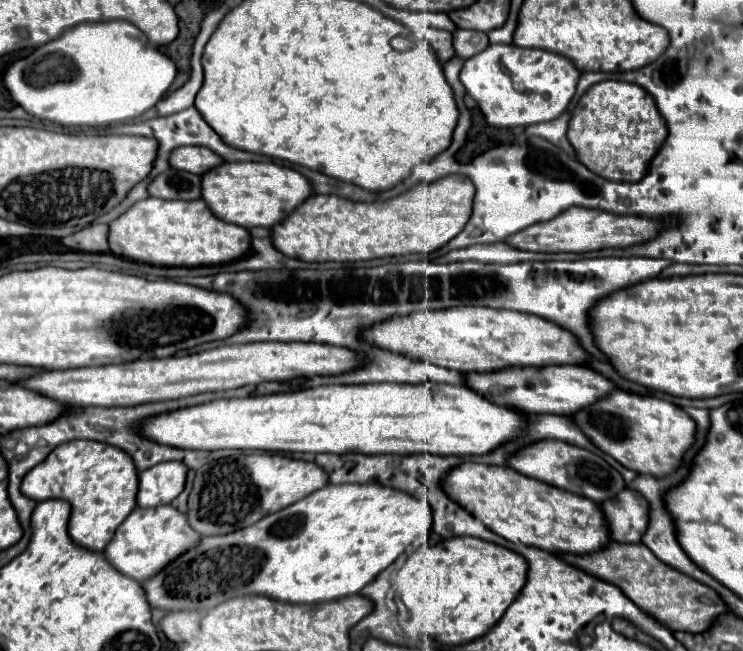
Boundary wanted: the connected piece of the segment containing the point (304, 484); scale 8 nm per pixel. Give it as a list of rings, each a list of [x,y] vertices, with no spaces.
[[[236,454],[204,464],[188,498],[188,524],[202,536],[230,534],[274,514],[326,486],[326,474],[312,462],[280,454]]]

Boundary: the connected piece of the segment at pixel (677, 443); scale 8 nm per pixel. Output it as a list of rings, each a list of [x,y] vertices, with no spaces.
[[[624,390],[608,392],[594,404],[570,414],[570,418],[586,438],[590,438],[602,452],[618,460],[622,466],[638,474],[654,476],[664,476],[680,464],[682,454],[694,442],[696,430],[694,420],[672,402]]]

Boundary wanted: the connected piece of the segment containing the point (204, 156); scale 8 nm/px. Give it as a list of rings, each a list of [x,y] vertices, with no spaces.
[[[180,146],[180,148],[172,150],[172,154],[170,154],[172,168],[184,170],[184,172],[194,172],[198,176],[216,168],[218,164],[222,164],[222,158],[204,146]]]

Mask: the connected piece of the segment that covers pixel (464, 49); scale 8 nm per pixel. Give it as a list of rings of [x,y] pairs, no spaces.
[[[454,30],[454,50],[456,56],[462,60],[482,52],[488,48],[488,36],[486,32],[474,32],[474,30]]]

